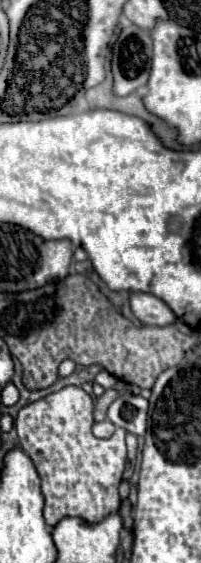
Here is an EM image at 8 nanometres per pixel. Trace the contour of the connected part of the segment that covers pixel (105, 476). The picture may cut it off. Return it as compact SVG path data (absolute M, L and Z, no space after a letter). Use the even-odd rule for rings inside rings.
M66 385L18 411L20 449L34 461L42 479L48 527L54 527L64 517L82 517L96 523L120 509L118 487L126 467L126 431L118 429L110 439L96 439L90 431L94 423L92 413L92 397L76 385Z

